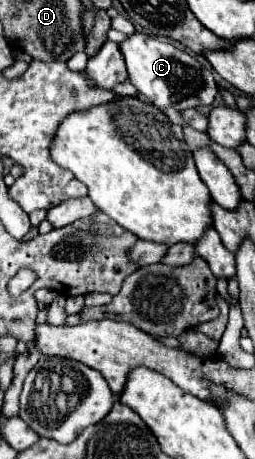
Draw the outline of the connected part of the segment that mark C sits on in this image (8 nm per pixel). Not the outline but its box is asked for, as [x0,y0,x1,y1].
[121,33,217,111]

